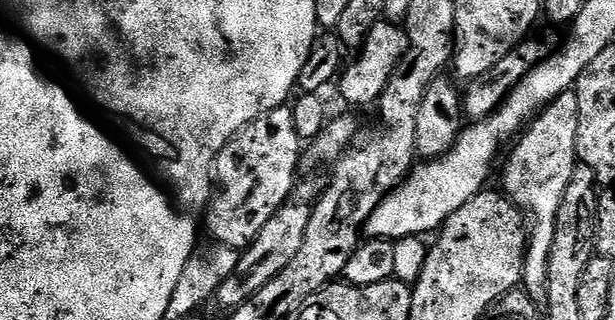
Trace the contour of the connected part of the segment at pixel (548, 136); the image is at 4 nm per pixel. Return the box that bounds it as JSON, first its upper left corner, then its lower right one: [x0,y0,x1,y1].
[504,91,579,299]

